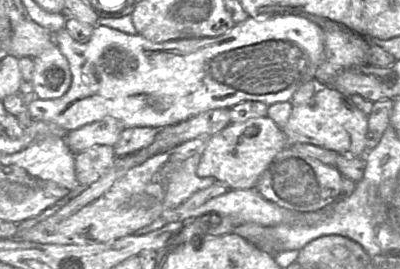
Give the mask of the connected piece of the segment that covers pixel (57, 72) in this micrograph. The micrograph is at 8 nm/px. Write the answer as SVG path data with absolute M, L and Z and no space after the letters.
M55 45L33 58L34 69L27 86L36 98L55 99L63 96L72 82L66 57Z

